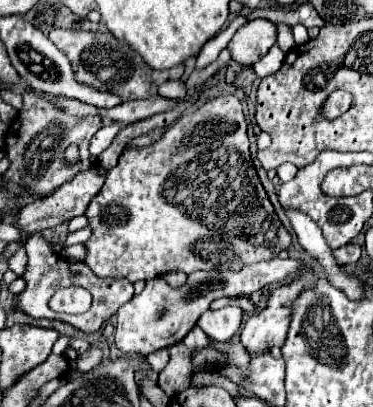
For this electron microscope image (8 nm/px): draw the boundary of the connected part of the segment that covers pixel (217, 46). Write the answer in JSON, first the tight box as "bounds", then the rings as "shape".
{"bounds":[196,16,246,68],"shape":[[[238,16],[238,18],[234,18],[234,22],[230,22],[230,26],[228,26],[224,32],[220,32],[216,38],[208,40],[208,42],[204,44],[204,48],[202,48],[202,52],[200,52],[198,58],[196,58],[196,68],[206,68],[208,64],[212,64],[212,62],[218,58],[218,54],[228,46],[228,42],[230,42],[230,38],[234,36],[234,32],[236,32],[244,22],[246,22],[246,20],[244,20],[242,16]]]}

